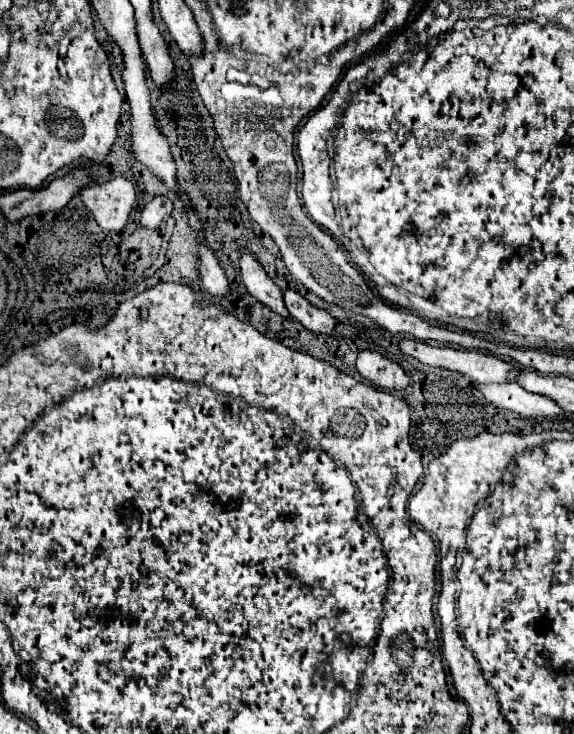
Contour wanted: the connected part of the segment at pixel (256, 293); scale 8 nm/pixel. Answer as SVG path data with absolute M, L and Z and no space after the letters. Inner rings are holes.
M241 252L241 276L243 276L243 284L245 284L247 292L255 300L265 304L267 308L271 308L279 316L291 318L291 314L287 312L287 308L283 304L283 292L265 274L265 270L257 262L257 258L253 254L249 254L249 252Z

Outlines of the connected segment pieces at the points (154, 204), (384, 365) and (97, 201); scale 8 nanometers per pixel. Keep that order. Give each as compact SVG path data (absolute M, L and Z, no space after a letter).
M155 196L149 204L145 204L145 208L141 210L141 220L139 226L141 228L157 228L173 210L173 202L165 196Z
M359 352L357 372L379 390L405 390L409 386L409 378L403 368L379 352Z
M113 178L101 186L83 188L81 200L105 232L121 232L135 208L135 186L131 180Z

